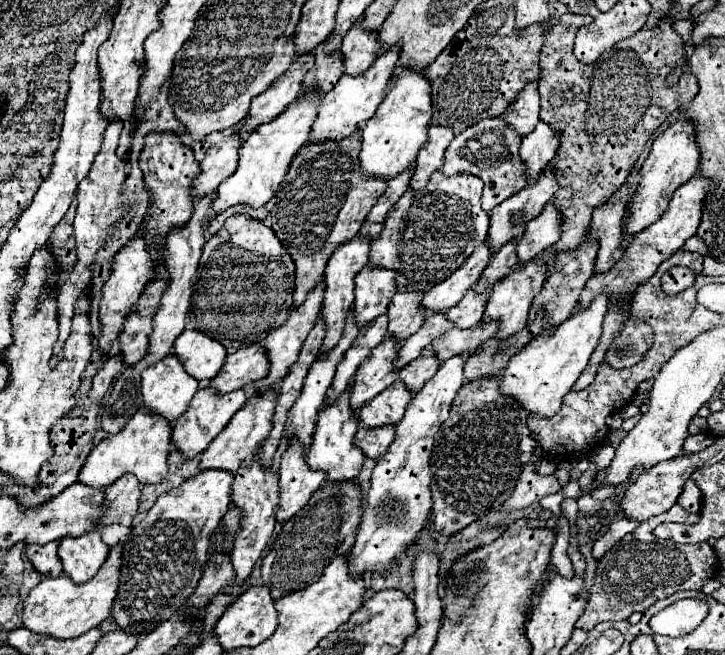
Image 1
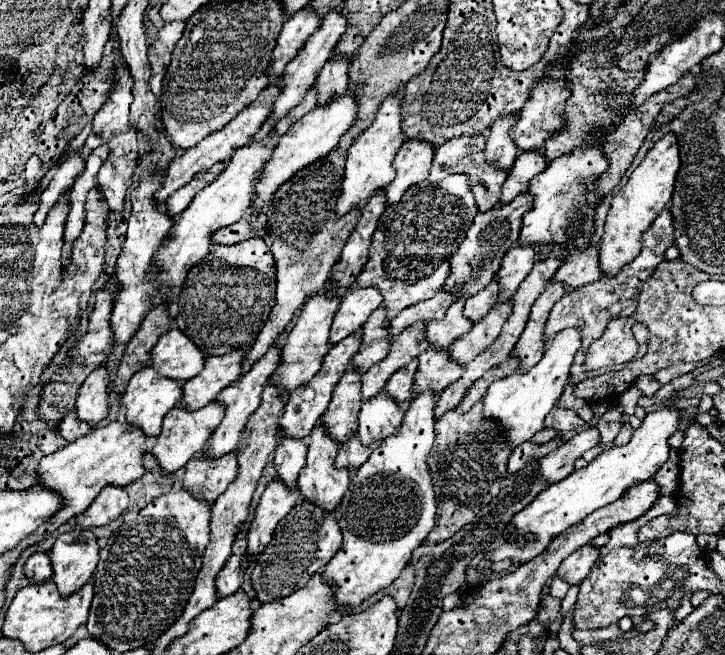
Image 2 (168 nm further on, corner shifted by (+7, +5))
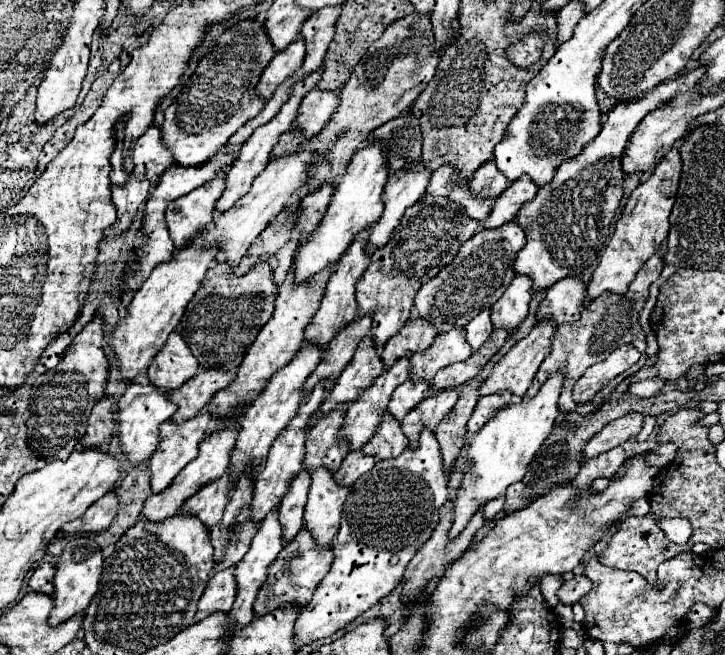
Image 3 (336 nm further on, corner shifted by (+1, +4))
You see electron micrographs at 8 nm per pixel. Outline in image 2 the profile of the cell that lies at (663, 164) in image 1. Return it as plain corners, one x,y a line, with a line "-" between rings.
667,132
661,140
653,144
653,148
645,154
643,162
629,176
627,184
613,196
611,210
605,222
605,232
601,238
601,248
599,248
601,270
605,274
611,276
619,272
623,264
631,262
639,254
641,234
645,232
645,228
651,226
655,216
659,216
663,206
667,206
667,202
671,200
679,166
681,166
681,160
677,152
677,136
673,132

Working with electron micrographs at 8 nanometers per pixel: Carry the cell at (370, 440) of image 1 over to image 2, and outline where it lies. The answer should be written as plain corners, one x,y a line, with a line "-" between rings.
353,434
349,440
345,440
345,442
341,444
341,448
339,448
339,452
337,452
337,458
335,458
335,464
337,464
339,468
343,468
343,466
347,466
347,468
351,468
351,466
359,468
359,466
371,456
371,452
373,452
379,444
381,444
381,442
375,440
373,444
363,446
361,440
359,440
359,436

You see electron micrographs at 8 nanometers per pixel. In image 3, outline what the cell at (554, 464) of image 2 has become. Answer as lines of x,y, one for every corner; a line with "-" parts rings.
629,413
617,421
611,421
609,425
605,425
603,431
599,431
587,445
585,445
585,459
597,457
625,441
629,441
631,437
639,435
641,427
643,427
643,419
645,415
641,413

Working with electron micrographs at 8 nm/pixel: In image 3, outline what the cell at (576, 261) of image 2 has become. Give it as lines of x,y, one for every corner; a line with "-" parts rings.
565,277
565,281
557,281
557,285
545,291
545,301
539,303
537,323
551,319
559,327
563,323
577,321
585,303
585,289
587,285
579,277

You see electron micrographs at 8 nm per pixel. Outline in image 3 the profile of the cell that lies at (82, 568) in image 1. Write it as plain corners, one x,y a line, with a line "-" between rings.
81,535
81,537
73,537
65,549
63,555
57,561
57,571
55,571
55,593
53,593
53,609
49,613
49,625
51,627
59,627
61,623
69,621
75,615
85,613
89,601
93,599
93,595
97,593
99,587
99,579
101,579
101,567
103,567
103,557
101,557
101,549
95,543
95,539
91,535

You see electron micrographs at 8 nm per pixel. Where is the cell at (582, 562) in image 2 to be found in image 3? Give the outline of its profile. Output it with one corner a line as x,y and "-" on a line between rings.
571,577
557,591
559,603
575,605
581,601
581,597
585,597
589,593
589,589
591,589
591,581
587,577

